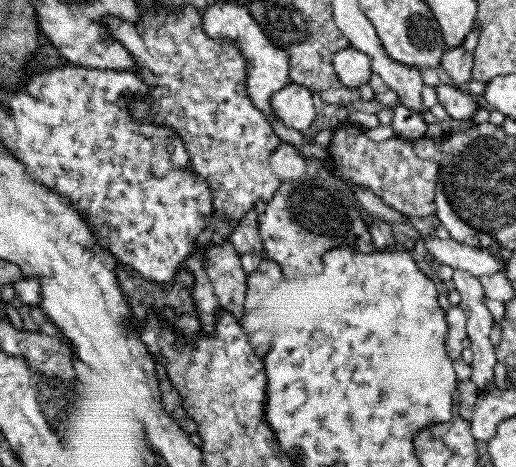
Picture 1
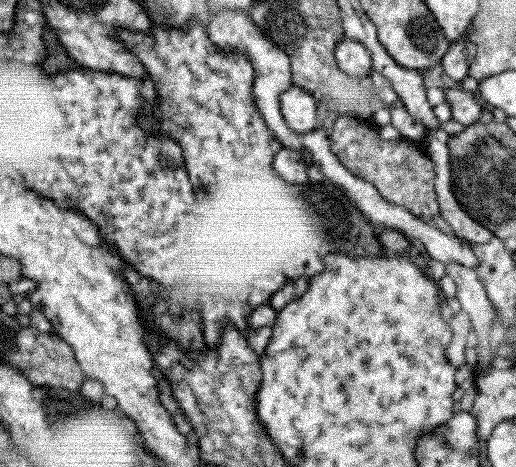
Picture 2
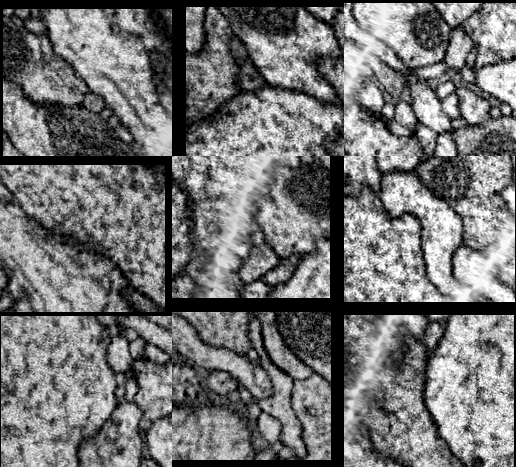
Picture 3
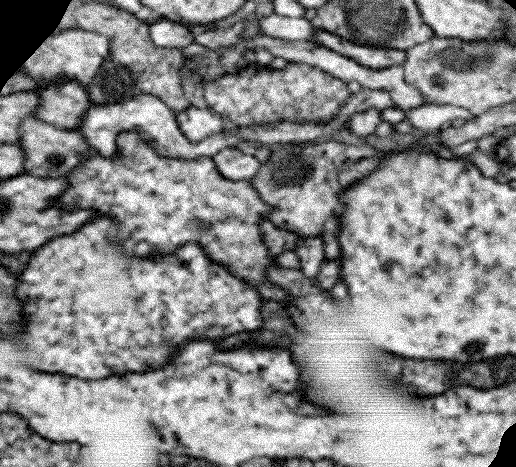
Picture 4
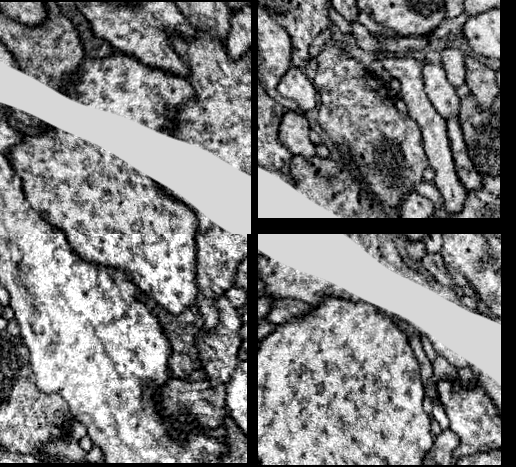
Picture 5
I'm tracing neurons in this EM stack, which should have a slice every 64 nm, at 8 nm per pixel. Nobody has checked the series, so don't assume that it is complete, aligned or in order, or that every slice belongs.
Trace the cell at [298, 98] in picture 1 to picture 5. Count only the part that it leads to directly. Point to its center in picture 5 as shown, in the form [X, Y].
[295, 87]

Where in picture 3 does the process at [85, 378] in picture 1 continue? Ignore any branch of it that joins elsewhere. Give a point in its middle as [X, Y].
[94, 103]

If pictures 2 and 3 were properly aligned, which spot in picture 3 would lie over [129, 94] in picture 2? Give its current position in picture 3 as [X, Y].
[311, 110]

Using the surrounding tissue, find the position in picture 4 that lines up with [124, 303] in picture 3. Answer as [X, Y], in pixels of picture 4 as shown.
[218, 361]

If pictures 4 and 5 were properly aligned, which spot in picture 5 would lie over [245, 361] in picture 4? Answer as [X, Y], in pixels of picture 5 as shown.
[130, 321]

